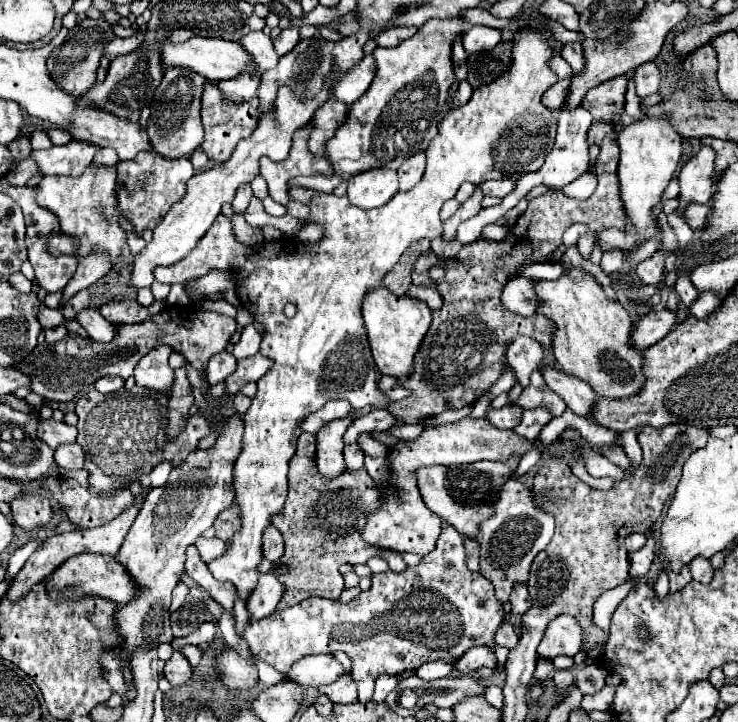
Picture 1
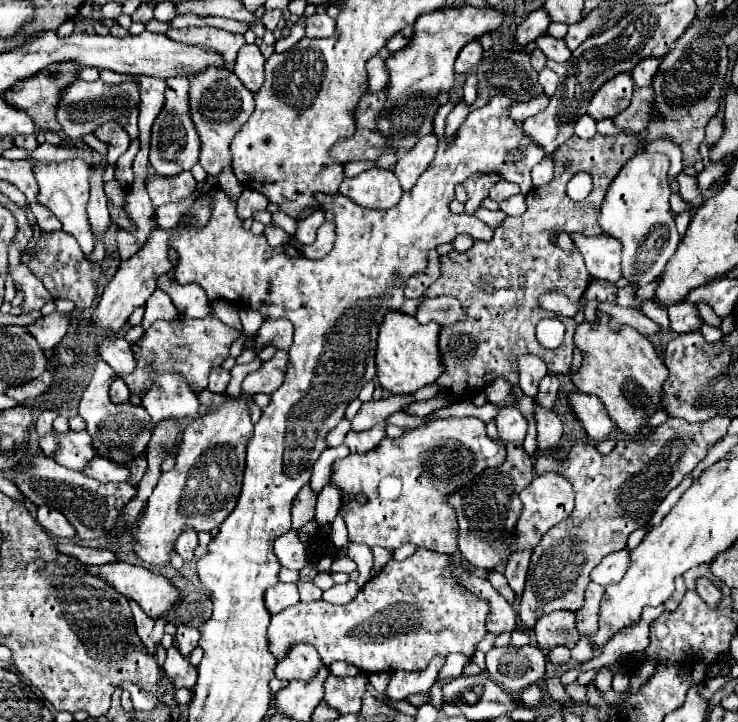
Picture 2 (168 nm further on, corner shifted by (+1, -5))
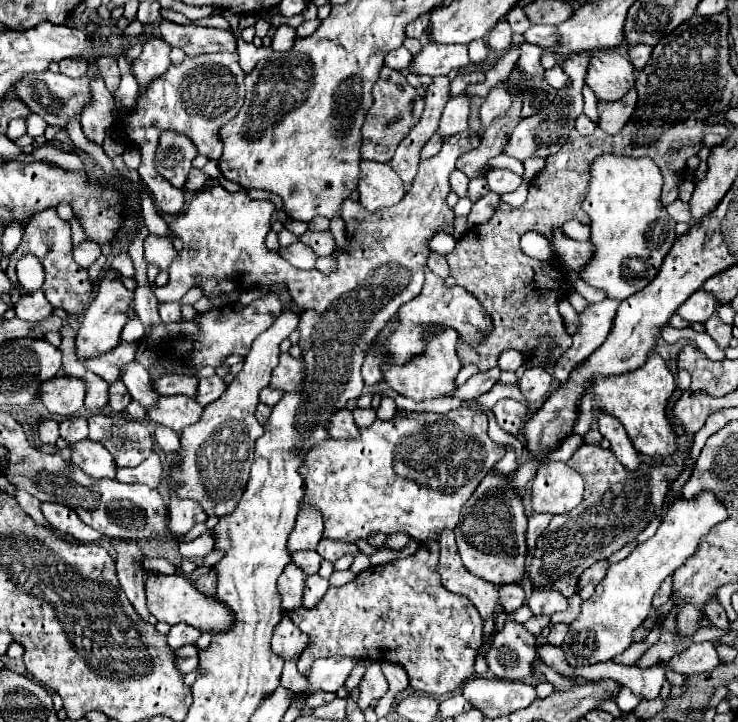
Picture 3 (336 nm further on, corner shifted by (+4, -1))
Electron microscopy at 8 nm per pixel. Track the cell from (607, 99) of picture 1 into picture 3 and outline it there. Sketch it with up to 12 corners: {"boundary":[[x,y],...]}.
{"boundary":[[589,51],[585,83],[599,101],[635,85],[633,63],[617,51]]}

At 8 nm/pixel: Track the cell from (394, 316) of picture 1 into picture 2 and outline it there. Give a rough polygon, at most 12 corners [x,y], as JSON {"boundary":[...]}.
{"boundary":[[390,309],[380,323],[382,389],[410,395],[444,367],[440,325]]}

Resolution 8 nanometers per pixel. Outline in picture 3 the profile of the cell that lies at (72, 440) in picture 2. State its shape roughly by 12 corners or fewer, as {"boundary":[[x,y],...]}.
{"boundary":[[97,441],[73,449],[73,465],[91,479],[115,479],[117,463]]}

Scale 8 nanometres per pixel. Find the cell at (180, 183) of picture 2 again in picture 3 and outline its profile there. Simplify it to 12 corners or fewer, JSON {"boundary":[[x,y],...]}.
{"boundary":[[191,169],[185,189],[197,193],[211,177]]}

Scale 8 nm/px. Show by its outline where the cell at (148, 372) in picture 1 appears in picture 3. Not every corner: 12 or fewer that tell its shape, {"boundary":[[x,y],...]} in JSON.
{"boundary":[[159,397],[151,421],[179,433],[199,421],[203,407],[193,397]]}

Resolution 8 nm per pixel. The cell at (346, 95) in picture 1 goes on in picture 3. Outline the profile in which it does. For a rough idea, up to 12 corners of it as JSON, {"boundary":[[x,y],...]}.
{"boundary":[[405,47],[393,49],[385,57],[385,65],[401,71],[413,55]]}

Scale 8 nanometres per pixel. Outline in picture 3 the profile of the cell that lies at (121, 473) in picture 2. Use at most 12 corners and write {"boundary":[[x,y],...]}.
{"boundary":[[157,453],[137,467],[119,467],[123,483],[157,489],[165,479]]}

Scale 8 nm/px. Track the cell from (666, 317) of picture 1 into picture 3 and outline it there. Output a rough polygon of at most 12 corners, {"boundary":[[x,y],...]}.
{"boundary":[[699,289],[677,313],[705,323],[717,311],[713,293]]}

